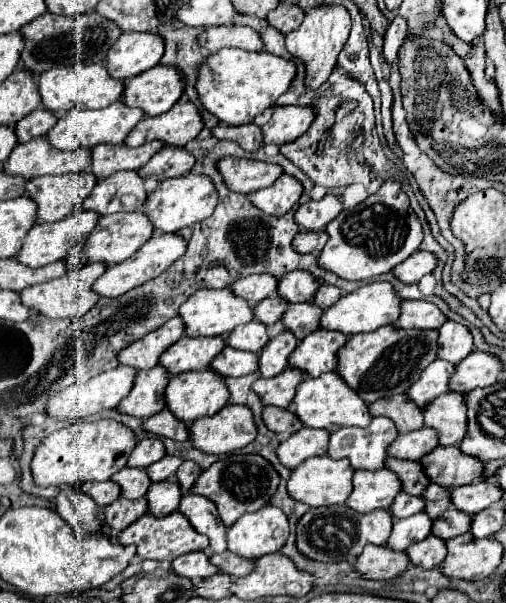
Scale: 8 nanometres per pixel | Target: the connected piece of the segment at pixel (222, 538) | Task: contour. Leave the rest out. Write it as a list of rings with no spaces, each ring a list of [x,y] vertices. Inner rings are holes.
[[[189,492],[187,496],[183,496],[179,512],[189,518],[191,526],[195,526],[199,534],[205,534],[209,538],[209,548],[213,554],[221,554],[223,550],[227,550],[227,526],[221,524],[217,508],[211,500]]]

